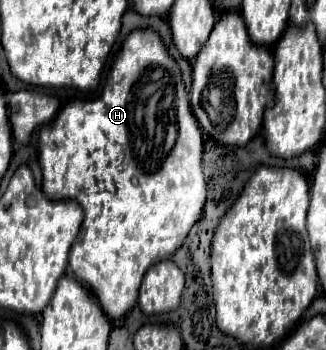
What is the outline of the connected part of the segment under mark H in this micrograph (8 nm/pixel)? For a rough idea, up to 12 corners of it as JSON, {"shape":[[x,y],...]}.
{"shape":[[134,29],[38,131],[70,273],[110,319],[202,215],[180,67]]}

